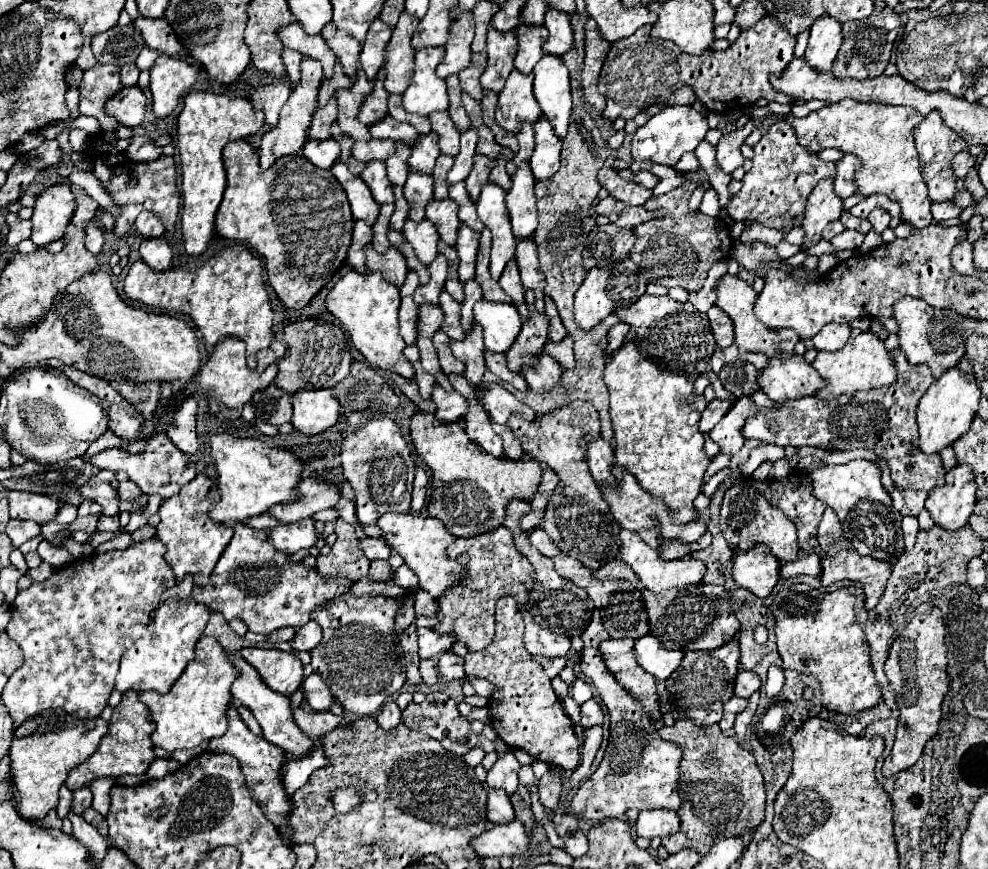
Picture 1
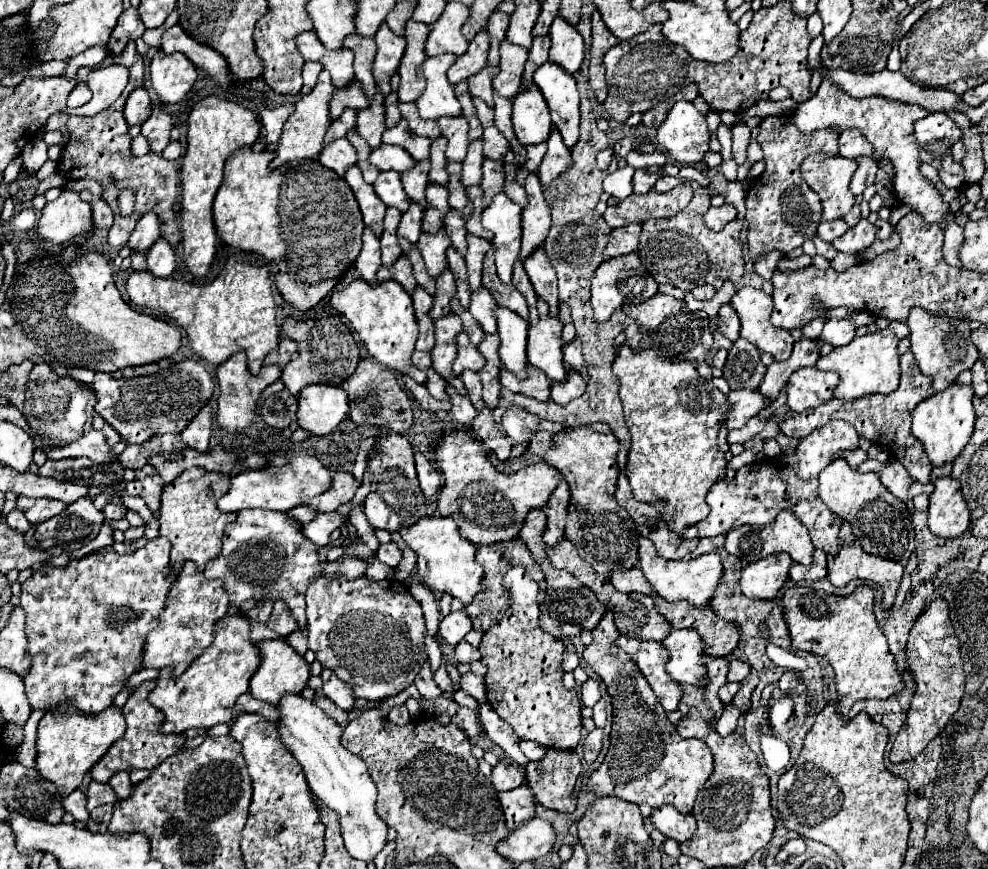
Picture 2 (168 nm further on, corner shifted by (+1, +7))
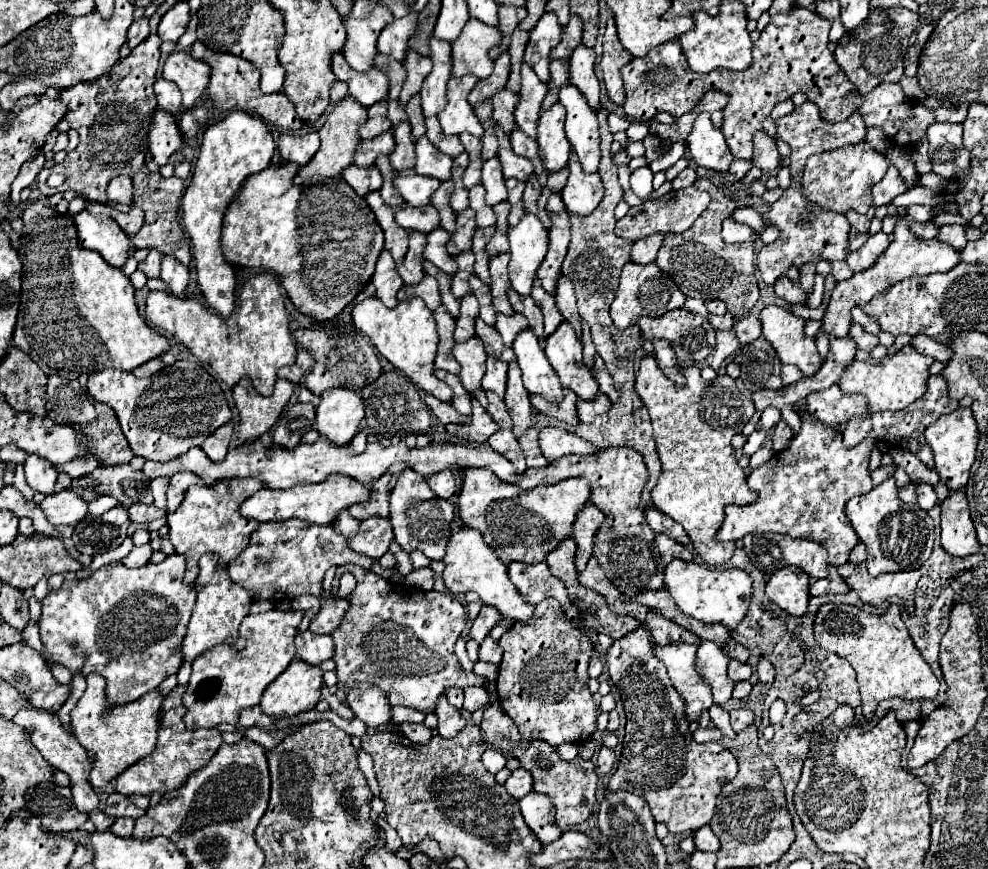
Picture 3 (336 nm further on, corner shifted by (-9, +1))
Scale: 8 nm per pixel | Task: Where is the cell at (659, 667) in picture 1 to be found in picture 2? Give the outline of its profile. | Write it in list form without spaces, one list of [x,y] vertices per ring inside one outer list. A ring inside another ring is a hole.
[[[672,629],[672,633],[662,643],[670,651],[666,671],[672,675],[672,679],[696,687],[706,687],[708,677],[702,661],[706,653],[700,635],[692,629]]]

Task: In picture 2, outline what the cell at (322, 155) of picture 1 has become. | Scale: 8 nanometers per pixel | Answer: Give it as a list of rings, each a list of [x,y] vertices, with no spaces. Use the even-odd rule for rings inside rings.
[[[336,139],[332,145],[324,147],[318,161],[324,167],[336,171],[340,177],[344,177],[344,171],[348,171],[348,167],[356,165],[356,149],[350,145],[348,139]]]

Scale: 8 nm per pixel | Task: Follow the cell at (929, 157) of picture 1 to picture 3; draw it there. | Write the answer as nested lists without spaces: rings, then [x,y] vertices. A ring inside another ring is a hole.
[[[934,123],[926,131],[932,171],[946,179],[964,179],[970,173],[970,153],[962,145],[960,123]]]

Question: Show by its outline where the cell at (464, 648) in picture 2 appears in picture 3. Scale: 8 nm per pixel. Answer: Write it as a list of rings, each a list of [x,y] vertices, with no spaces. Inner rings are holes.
[[[486,637],[482,643],[480,643],[480,651],[478,651],[478,657],[480,661],[486,661],[486,663],[500,663],[502,659],[502,649],[498,647],[496,641],[492,641],[490,637]]]

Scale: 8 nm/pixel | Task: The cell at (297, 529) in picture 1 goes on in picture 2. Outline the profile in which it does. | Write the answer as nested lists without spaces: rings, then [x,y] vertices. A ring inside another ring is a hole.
[[[320,513],[312,523],[304,525],[304,535],[316,543],[318,547],[324,547],[330,543],[330,535],[332,531],[340,529],[342,525],[346,525],[350,519],[348,515],[338,515],[338,513]]]

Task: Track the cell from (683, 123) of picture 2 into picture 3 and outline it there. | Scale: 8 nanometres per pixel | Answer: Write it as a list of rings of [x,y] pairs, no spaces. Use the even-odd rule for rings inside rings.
[[[700,113],[692,125],[692,131],[686,139],[686,149],[690,159],[706,169],[714,171],[728,171],[732,163],[732,153],[724,141],[720,129],[712,127],[710,115]]]

